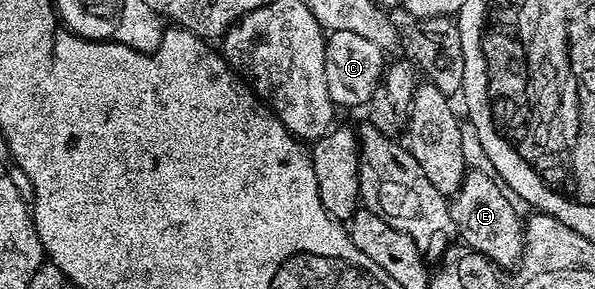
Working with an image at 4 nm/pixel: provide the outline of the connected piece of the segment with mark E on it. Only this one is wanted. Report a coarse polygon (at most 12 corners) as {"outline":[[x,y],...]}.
{"outline":[[471,170],[449,206],[461,242],[509,271],[524,223],[491,174]]}

